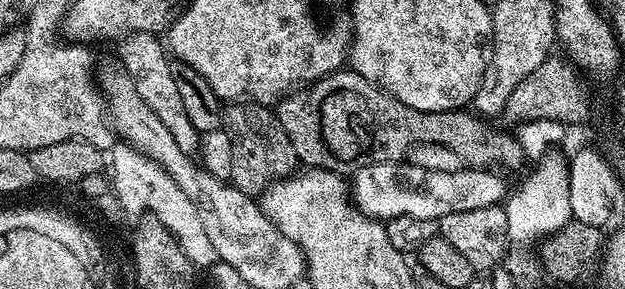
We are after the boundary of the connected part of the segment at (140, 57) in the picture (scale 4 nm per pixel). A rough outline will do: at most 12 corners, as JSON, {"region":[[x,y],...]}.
{"region":[[147,32],[120,39],[119,64],[183,153],[201,135],[171,76],[170,55]]}

